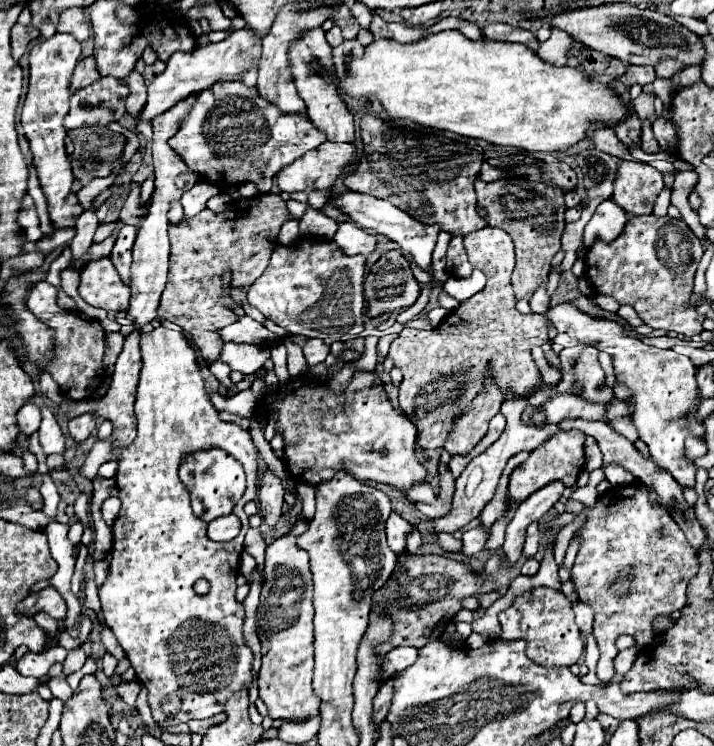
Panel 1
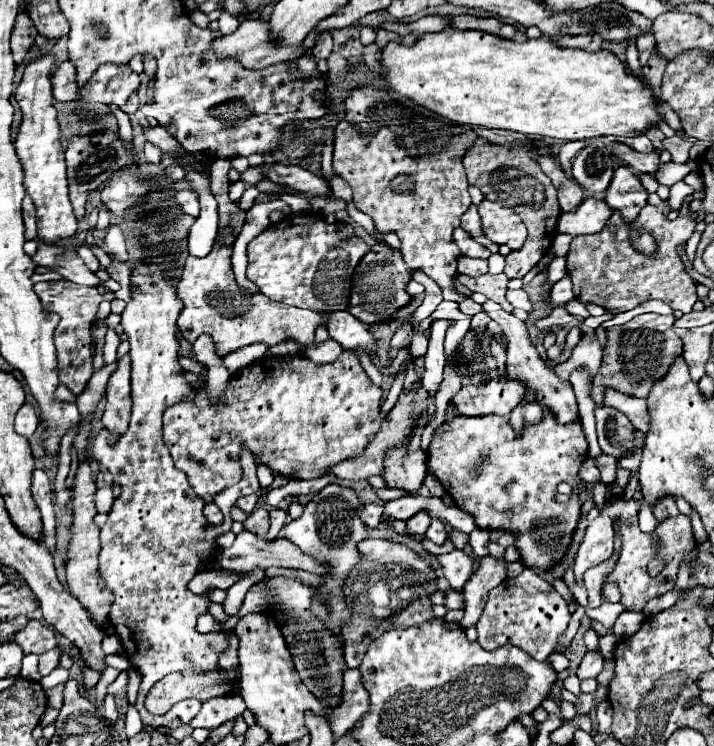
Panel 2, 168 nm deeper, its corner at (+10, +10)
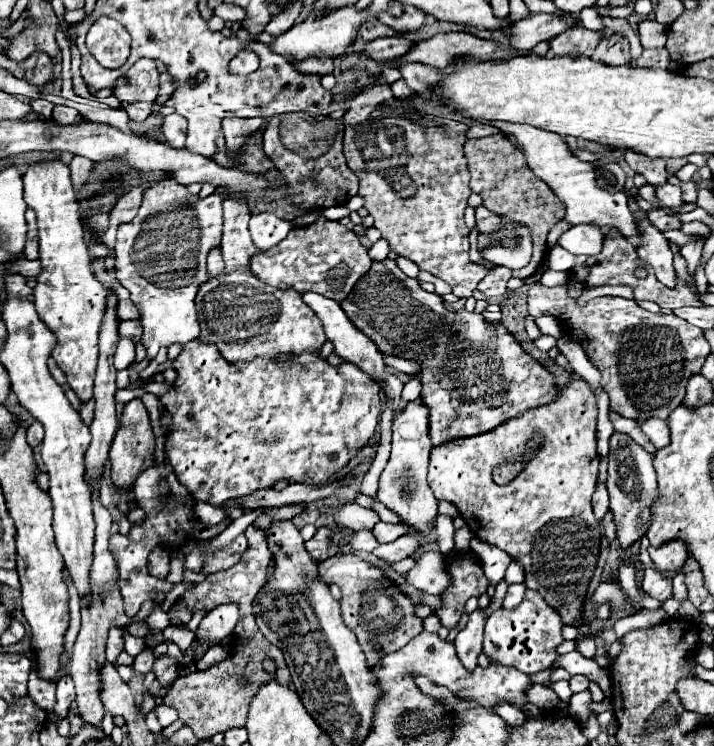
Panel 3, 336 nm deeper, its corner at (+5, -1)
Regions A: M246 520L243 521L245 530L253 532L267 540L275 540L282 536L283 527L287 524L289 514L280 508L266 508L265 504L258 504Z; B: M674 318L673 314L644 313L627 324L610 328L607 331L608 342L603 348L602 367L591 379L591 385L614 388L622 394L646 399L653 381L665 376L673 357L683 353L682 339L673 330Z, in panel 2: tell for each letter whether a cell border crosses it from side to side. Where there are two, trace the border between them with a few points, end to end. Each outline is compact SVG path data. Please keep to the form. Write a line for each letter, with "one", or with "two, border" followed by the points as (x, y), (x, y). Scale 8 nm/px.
A: two, border (269, 508), (269, 523), (267, 538)
B: one

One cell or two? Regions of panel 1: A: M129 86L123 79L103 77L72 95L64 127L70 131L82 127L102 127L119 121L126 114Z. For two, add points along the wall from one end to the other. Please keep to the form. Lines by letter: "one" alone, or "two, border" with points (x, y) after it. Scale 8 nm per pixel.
A: one

